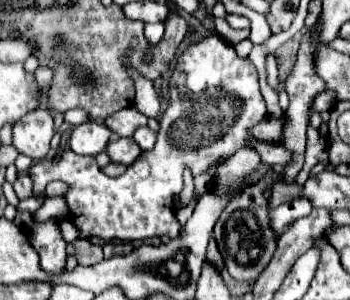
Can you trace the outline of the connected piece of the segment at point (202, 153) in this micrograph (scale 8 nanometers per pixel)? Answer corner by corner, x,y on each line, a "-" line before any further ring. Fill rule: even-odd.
213,34
207,36
191,46
177,58
173,78
169,80
169,108
163,112
159,120
159,132
157,132
157,144
153,150
141,152
139,160
135,160
131,166
127,166
127,172
119,178
105,176
93,156
79,156
71,150
65,150
61,160
41,160
35,162
29,168
29,176
33,180
33,192
39,194
51,180
61,180
69,184
69,192
65,194
65,200
71,210
73,224
79,230
79,238
91,238
99,236
103,240
145,240
153,236
167,234
169,238
179,236
179,222
175,218
175,198
183,190
183,172
185,168
191,170
193,176
199,176
207,172
209,166
215,166
221,160
227,160
231,154
235,154
239,148
249,146
249,130
257,126
265,118
265,100
259,92
257,82
257,70
249,58
241,58
231,44
221,40
221,36
-
183,74
183,88
179,84
179,76

